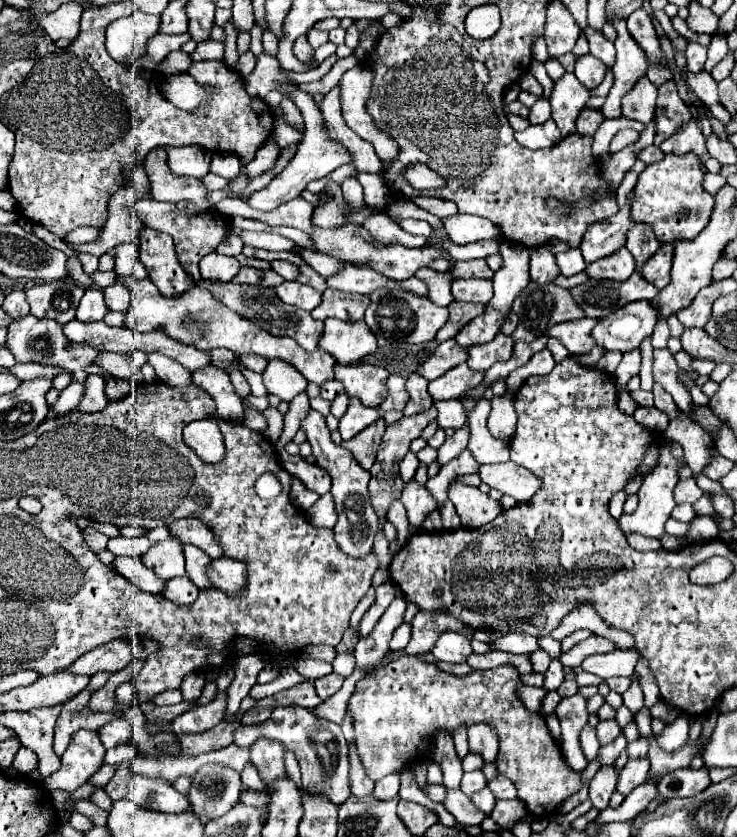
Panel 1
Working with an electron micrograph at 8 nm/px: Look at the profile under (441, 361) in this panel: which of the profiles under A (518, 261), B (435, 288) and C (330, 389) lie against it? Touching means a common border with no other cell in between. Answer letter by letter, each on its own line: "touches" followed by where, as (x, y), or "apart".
A: touches (460, 345)
B: apart
C: apart

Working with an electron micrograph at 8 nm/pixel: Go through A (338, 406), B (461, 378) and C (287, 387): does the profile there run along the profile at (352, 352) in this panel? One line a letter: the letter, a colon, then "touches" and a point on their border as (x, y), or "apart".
A: apart
B: apart
C: apart

